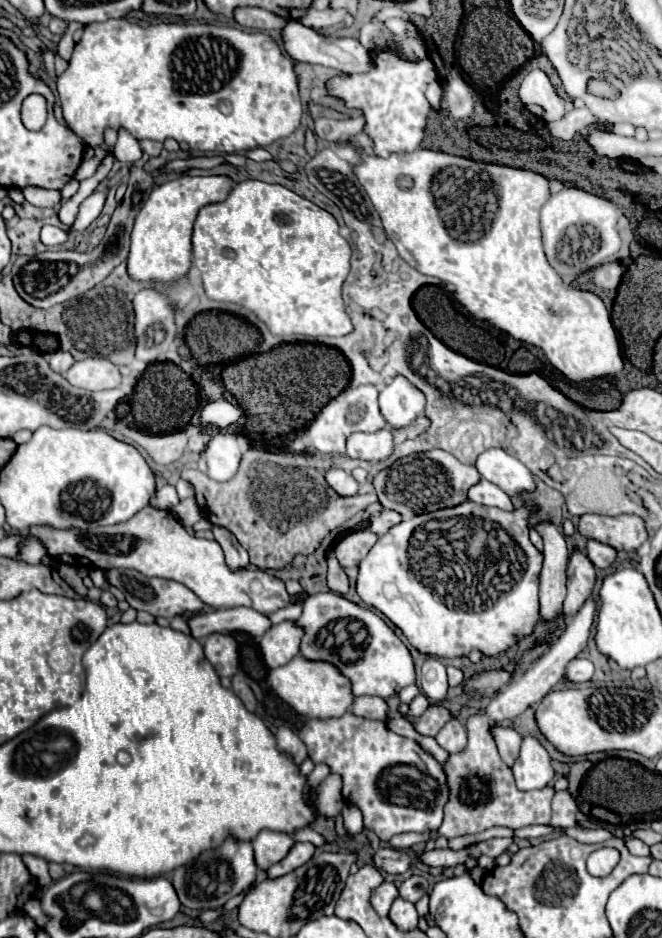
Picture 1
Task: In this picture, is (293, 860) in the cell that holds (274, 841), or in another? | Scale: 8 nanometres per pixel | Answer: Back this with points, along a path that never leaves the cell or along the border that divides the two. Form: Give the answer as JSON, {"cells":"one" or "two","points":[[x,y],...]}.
{"cells":"two","points":[[267,871],[272,864],[280,862],[282,858],[288,855],[295,842]]}

